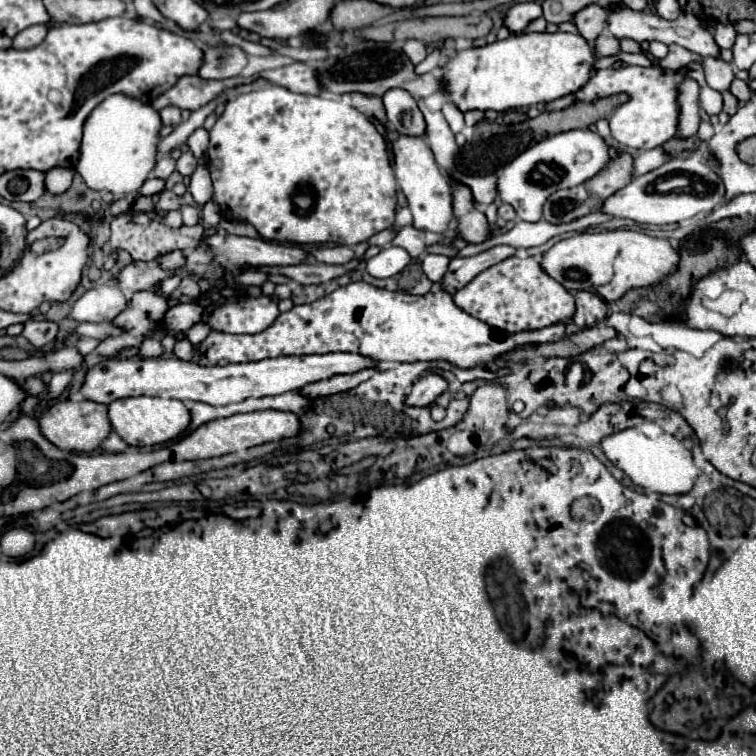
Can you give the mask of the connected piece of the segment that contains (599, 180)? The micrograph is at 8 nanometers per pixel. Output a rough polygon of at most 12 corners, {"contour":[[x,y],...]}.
{"contour":[[627,151],[593,179],[555,191],[543,219],[567,223],[631,181]]}

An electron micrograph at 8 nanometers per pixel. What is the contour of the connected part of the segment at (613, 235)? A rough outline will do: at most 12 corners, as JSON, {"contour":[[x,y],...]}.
{"contour":[[577,233],[541,269],[571,291],[617,301],[677,267],[665,239]]}

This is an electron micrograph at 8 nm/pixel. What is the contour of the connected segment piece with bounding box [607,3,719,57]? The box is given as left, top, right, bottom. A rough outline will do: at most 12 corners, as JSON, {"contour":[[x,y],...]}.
{"contour":[[625,3],[607,5],[607,31],[617,39],[677,43],[719,57],[713,33],[681,13],[665,21]]}

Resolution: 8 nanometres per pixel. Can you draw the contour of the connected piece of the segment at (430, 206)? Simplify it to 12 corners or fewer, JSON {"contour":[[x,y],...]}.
{"contour":[[393,129],[393,171],[413,227],[443,233],[453,189],[425,137]]}

